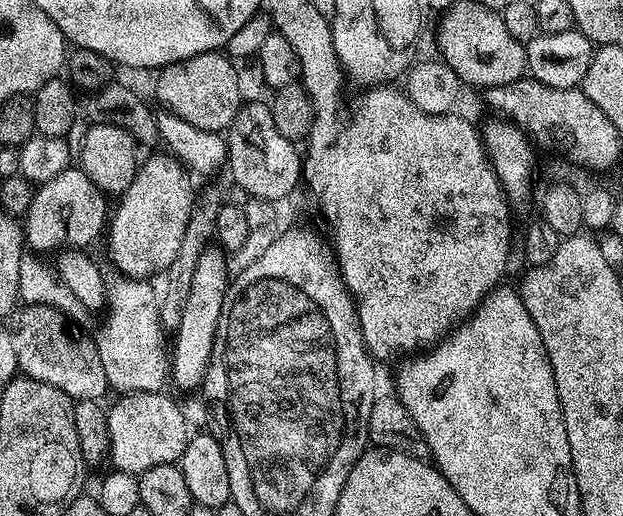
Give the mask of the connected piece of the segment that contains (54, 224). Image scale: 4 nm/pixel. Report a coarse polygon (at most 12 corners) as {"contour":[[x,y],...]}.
{"contour":[[77,166],[35,190],[32,252],[86,249],[108,223],[107,196]]}

